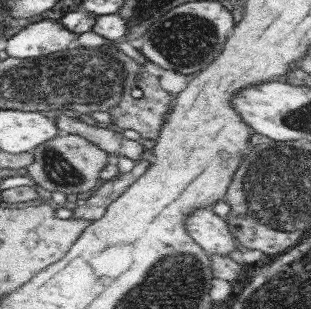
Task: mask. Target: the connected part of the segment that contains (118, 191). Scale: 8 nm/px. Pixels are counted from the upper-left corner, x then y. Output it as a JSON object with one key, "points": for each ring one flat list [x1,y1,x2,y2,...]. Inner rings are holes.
{"points":[[139,161,130,172,105,182,92,192,92,195,86,200,84,205,75,209,73,219,95,221,103,218,109,206,140,177,143,177,151,165,152,163,150,162]]}

